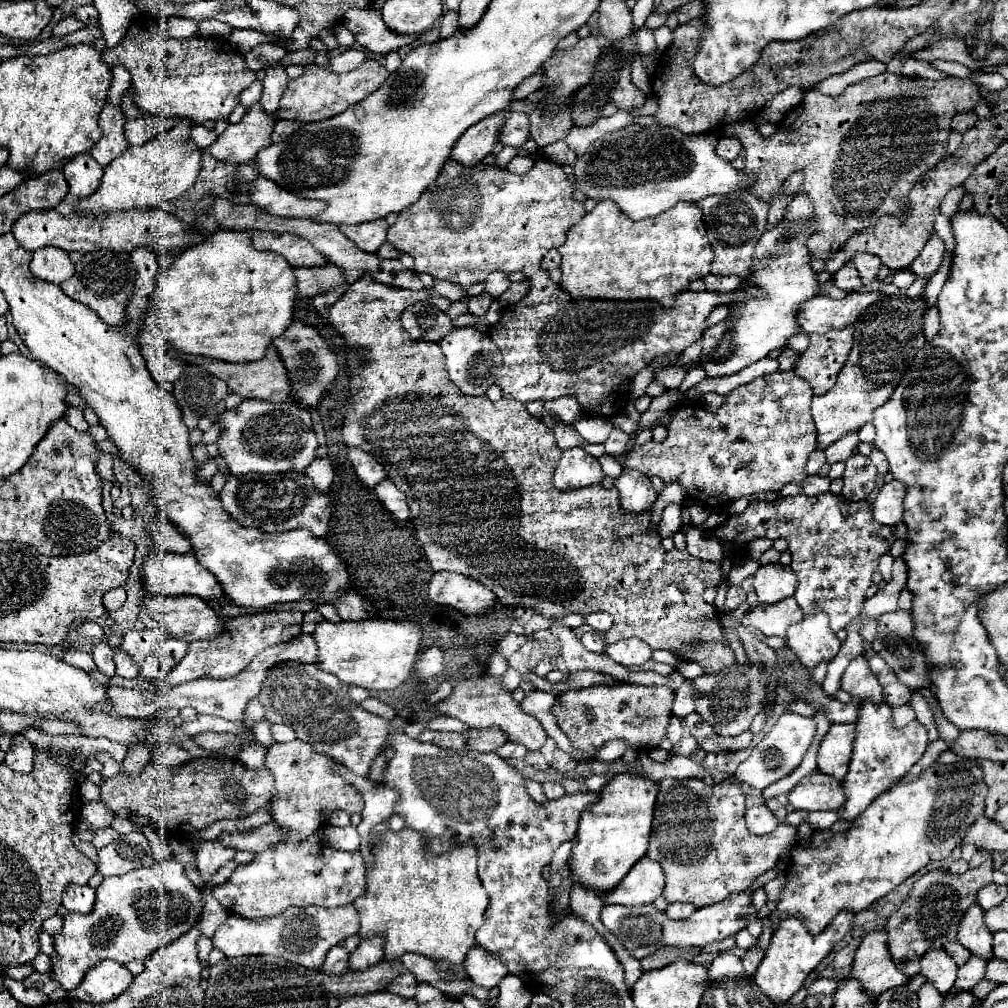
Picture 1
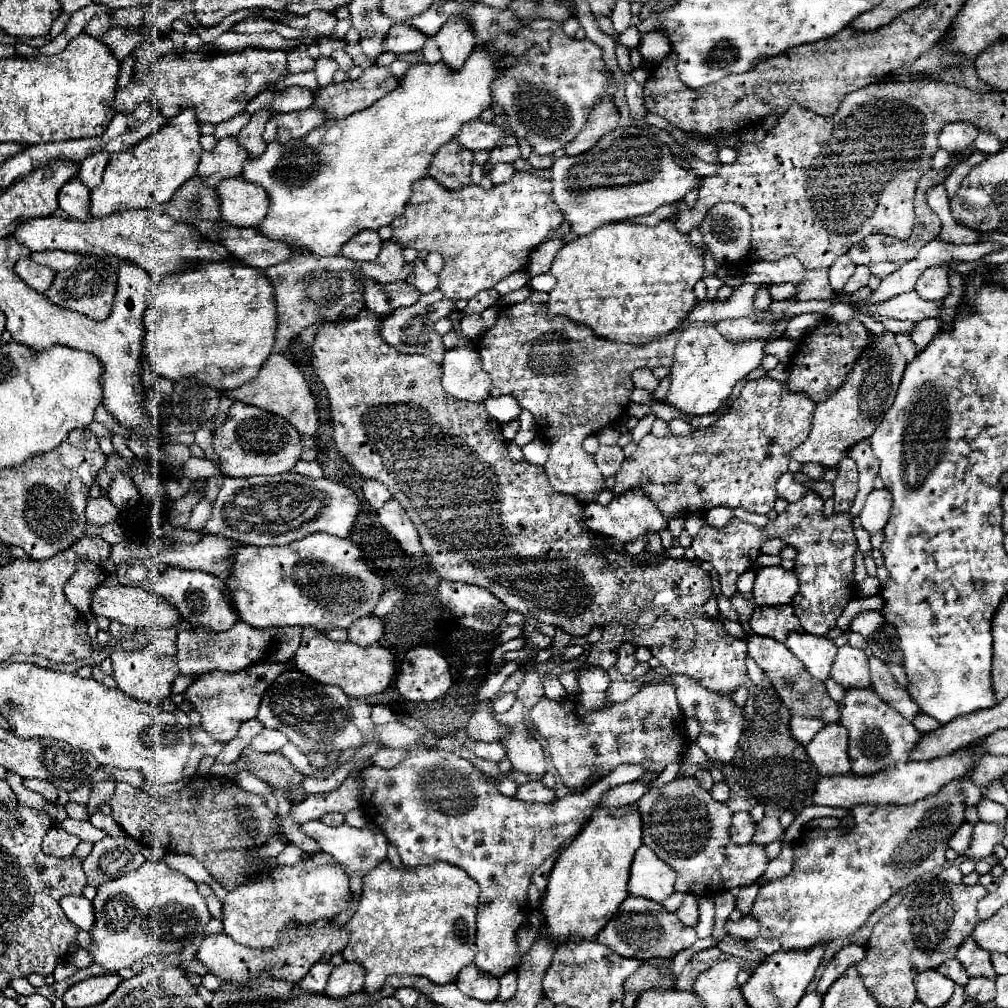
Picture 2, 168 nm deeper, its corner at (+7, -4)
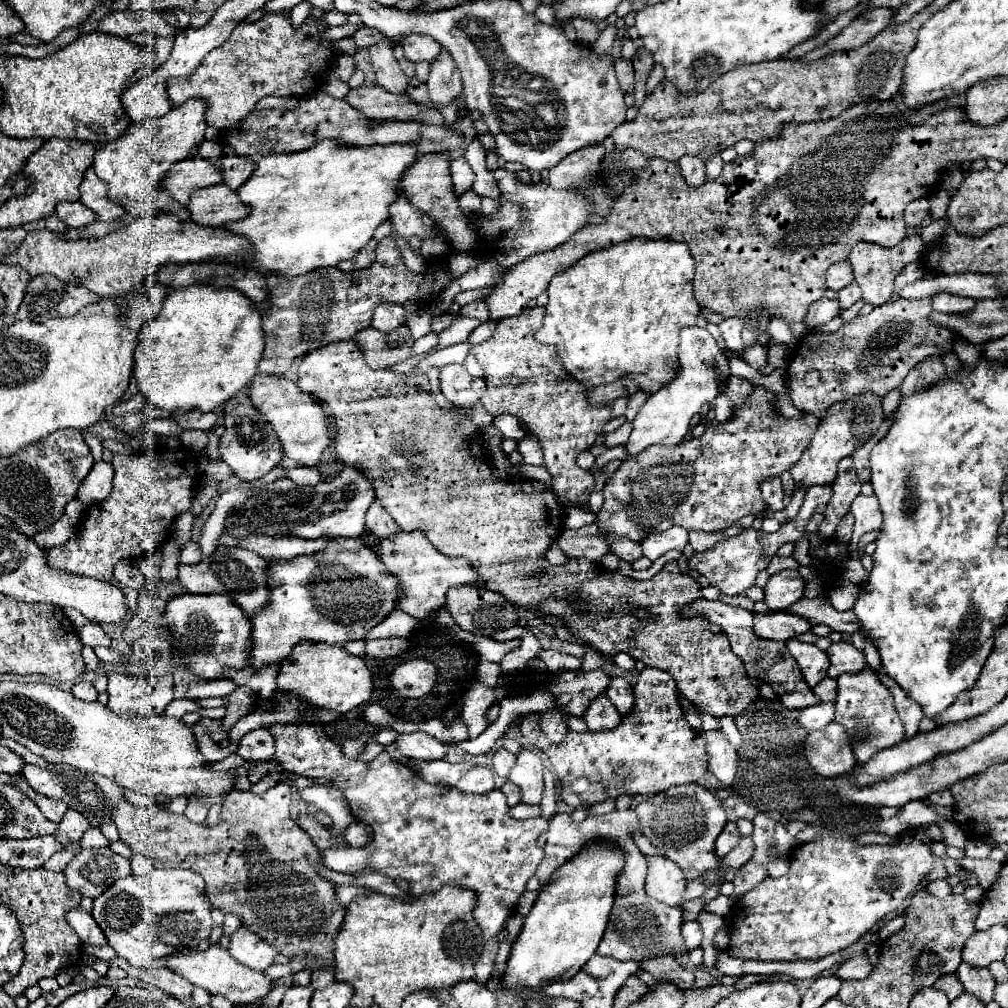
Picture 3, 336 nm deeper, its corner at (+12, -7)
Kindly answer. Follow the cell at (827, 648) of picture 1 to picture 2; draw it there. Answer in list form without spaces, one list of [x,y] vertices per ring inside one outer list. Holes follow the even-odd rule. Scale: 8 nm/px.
[[[791,632],[787,648],[805,664],[805,668],[821,682],[829,678],[829,670],[837,656],[837,646],[827,636],[811,636],[807,632]]]

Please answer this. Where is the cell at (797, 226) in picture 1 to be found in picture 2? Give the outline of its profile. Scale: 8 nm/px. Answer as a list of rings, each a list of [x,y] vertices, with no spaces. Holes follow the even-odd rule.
[[[691,323],[685,326],[673,356],[671,388],[665,404],[677,408],[687,416],[703,416],[719,410],[733,392],[735,384],[755,370],[765,356],[765,340],[751,340],[747,344],[731,344],[721,334],[714,334],[712,323]],[[677,392],[677,394],[675,394]]]

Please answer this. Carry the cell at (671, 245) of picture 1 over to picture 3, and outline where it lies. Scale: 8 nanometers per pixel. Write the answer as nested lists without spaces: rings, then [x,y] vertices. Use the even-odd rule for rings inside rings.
[[[634,237],[606,249],[596,249],[552,277],[546,289],[550,303],[546,305],[544,325],[536,331],[536,339],[544,345],[554,345],[564,369],[588,387],[630,377],[642,391],[654,393],[674,379],[678,369],[678,333],[682,327],[694,325],[700,311],[692,291],[692,277],[694,259],[688,247],[672,239]]]

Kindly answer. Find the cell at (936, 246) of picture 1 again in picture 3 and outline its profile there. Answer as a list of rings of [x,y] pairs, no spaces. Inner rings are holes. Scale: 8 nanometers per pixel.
[[[936,293],[930,297],[930,303],[934,311],[942,311],[942,313],[966,313],[976,305],[974,299],[956,297],[950,293]]]

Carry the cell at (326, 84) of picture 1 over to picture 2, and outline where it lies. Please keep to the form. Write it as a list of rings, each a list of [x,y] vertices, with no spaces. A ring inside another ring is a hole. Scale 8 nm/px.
[[[371,64],[365,68],[359,80],[347,80],[341,84],[329,84],[315,92],[313,104],[319,106],[329,120],[347,118],[353,112],[365,110],[379,98],[399,86],[399,78],[385,66]]]

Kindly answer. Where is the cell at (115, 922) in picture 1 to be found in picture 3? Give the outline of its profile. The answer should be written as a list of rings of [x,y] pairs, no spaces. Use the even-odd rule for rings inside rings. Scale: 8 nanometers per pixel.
[[[156,869],[148,875],[118,879],[94,899],[92,915],[118,957],[144,969],[154,967],[164,957],[196,949],[212,931],[210,901],[204,893],[204,881],[190,869]]]

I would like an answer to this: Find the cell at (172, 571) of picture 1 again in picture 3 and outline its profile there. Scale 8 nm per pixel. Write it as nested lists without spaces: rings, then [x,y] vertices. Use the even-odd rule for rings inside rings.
[[[180,593],[168,599],[166,613],[168,629],[178,643],[184,665],[200,679],[220,679],[224,667],[242,669],[250,661],[250,619],[242,609],[222,593],[194,595]]]

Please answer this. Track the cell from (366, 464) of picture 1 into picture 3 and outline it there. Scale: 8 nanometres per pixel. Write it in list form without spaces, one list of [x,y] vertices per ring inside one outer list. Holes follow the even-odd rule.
[[[374,499],[374,503],[370,505],[370,509],[366,513],[366,529],[372,531],[380,539],[384,539],[384,537],[394,535],[394,533],[400,531],[400,527],[390,517],[390,513],[386,511],[386,507],[382,505],[380,499]]]

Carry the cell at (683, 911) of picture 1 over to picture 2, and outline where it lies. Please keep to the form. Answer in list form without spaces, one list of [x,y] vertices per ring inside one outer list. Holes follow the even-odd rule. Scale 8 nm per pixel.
[[[687,894],[681,908],[677,910],[677,918],[681,920],[683,926],[697,926],[697,922],[699,922],[697,906],[699,906],[699,898],[695,898],[693,894]]]

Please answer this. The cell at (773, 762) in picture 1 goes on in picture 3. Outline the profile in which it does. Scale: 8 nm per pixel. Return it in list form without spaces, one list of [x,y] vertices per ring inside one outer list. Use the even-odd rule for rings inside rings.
[[[818,703],[818,705],[806,707],[798,719],[798,723],[806,731],[820,731],[832,721],[834,721],[834,703]]]

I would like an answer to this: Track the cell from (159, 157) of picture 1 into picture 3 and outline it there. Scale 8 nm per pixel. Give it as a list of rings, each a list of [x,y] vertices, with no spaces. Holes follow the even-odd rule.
[[[190,99],[180,107],[172,107],[172,111],[160,119],[132,125],[122,137],[104,145],[102,151],[96,151],[92,167],[108,185],[108,199],[120,207],[126,207],[128,203],[148,201],[156,195],[172,165],[198,153],[198,145],[204,141],[206,129],[204,109],[206,103],[202,99]]]

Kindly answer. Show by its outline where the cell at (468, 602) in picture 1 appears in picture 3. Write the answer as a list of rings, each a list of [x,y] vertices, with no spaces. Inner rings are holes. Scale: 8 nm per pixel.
[[[472,585],[452,587],[446,593],[446,609],[460,629],[474,635],[490,637],[500,627],[510,627],[518,621],[514,605],[504,601],[500,593]]]

